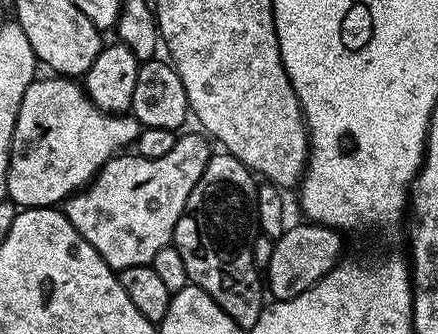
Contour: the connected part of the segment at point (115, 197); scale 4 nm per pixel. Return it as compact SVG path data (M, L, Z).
M178 135L174 148L168 154L163 154L163 158L148 160L136 154L118 154L106 162L80 192L64 201L63 211L71 226L79 230L84 240L91 242L93 249L107 261L110 268L120 270L127 266L152 264L159 250L170 247L173 227L187 206L191 190L195 190L195 182L199 182L203 170L207 170L211 155L210 141L204 135L201 136Z

